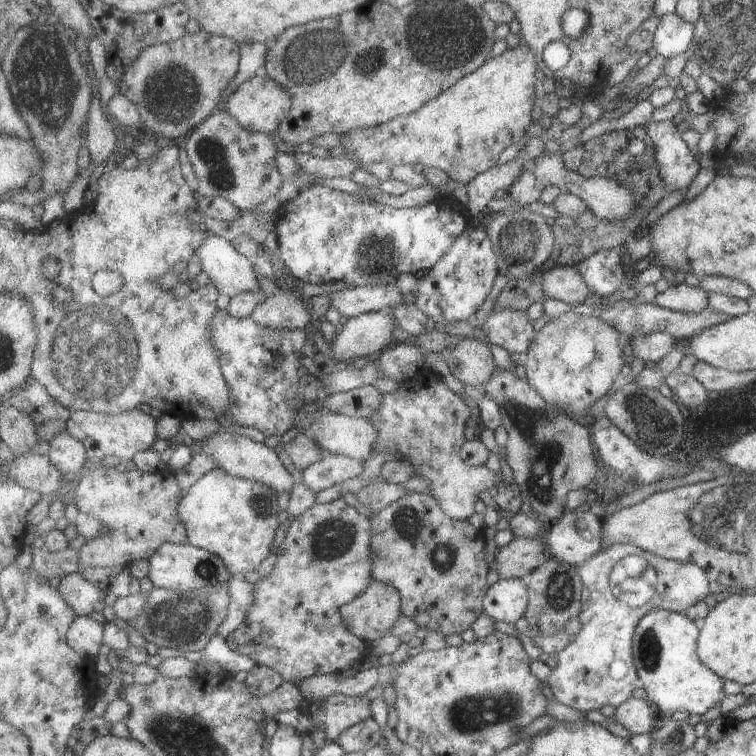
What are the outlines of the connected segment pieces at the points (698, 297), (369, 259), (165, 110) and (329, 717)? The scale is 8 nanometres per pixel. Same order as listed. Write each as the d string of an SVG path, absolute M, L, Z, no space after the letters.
M688 280L658 294L653 304L684 314L698 314L709 309L707 294L695 281Z
M320 184L282 205L276 216L280 257L298 280L317 285L341 280L351 287L399 284L402 274L430 271L457 244L473 217L467 206L454 196L441 196L425 206L397 209L376 202L371 194L356 196Z
M202 28L199 33L188 33L180 40L145 48L137 61L124 71L120 92L138 105L143 128L150 128L152 132L169 138L171 144L179 144L182 138L186 138L192 130L196 130L223 107L225 92L241 71L241 58L241 45L235 40Z
M339 693L323 700L324 710L313 717L314 725L324 723L329 741L341 738L342 733L350 730L355 724L372 716L370 700L367 696L347 696Z

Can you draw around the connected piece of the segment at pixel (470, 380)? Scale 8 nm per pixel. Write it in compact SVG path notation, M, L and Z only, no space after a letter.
M465 338L458 348L445 354L445 361L454 376L464 385L485 391L484 386L497 374L498 364L490 350L490 343Z

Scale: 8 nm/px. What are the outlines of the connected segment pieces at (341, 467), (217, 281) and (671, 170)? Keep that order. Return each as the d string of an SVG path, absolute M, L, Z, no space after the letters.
M328 455L303 473L303 484L316 495L334 485L362 476L366 466L361 461L345 455Z
M207 232L208 238L197 251L202 271L210 277L213 286L231 299L242 294L262 294L260 274L255 259L244 256L232 242Z
M660 121L650 124L648 134L655 146L655 159L665 192L669 195L688 189L702 167L682 139L682 133L672 121Z

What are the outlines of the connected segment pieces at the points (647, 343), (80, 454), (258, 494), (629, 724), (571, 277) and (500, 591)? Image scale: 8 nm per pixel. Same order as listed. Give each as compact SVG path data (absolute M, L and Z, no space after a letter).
M666 332L651 333L631 339L632 356L640 358L644 365L658 363L677 346L677 339Z
M64 431L53 443L49 452L52 462L64 474L83 473L84 464L88 462L88 449L70 431Z
M218 468L208 472L183 498L180 516L189 532L190 543L222 556L234 577L257 570L272 552L280 528L278 492L270 486L239 477Z
M634 698L617 707L616 720L620 722L631 735L650 733L652 722L658 713L648 702Z
M579 266L546 268L541 274L546 296L570 305L585 304L592 296L592 288L586 283Z
M500 579L489 589L485 599L487 615L497 622L516 624L530 610L530 592L527 580Z

